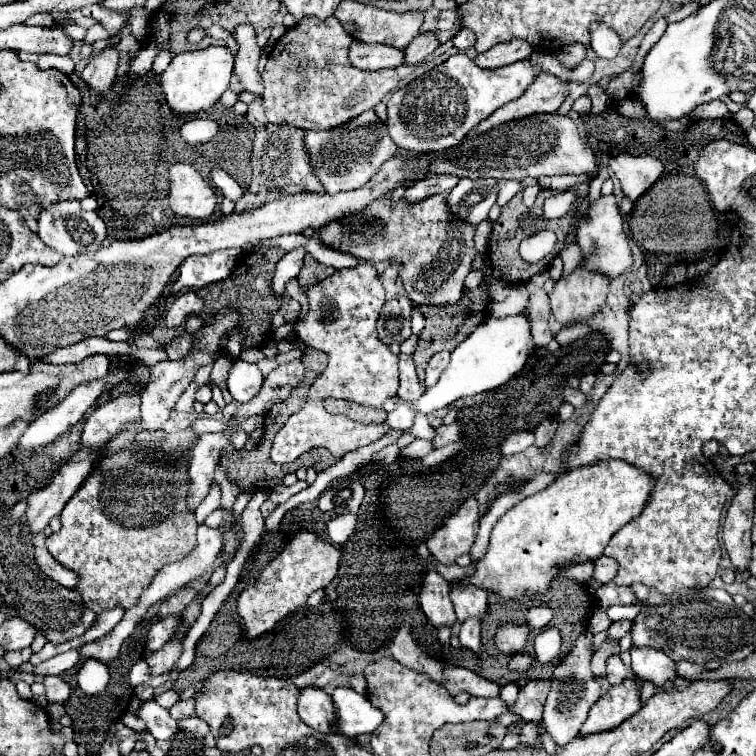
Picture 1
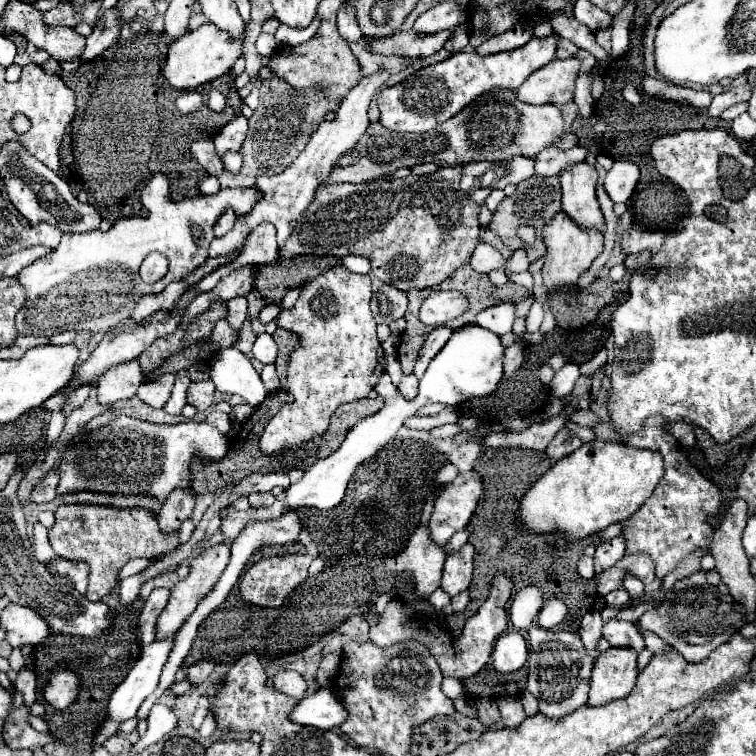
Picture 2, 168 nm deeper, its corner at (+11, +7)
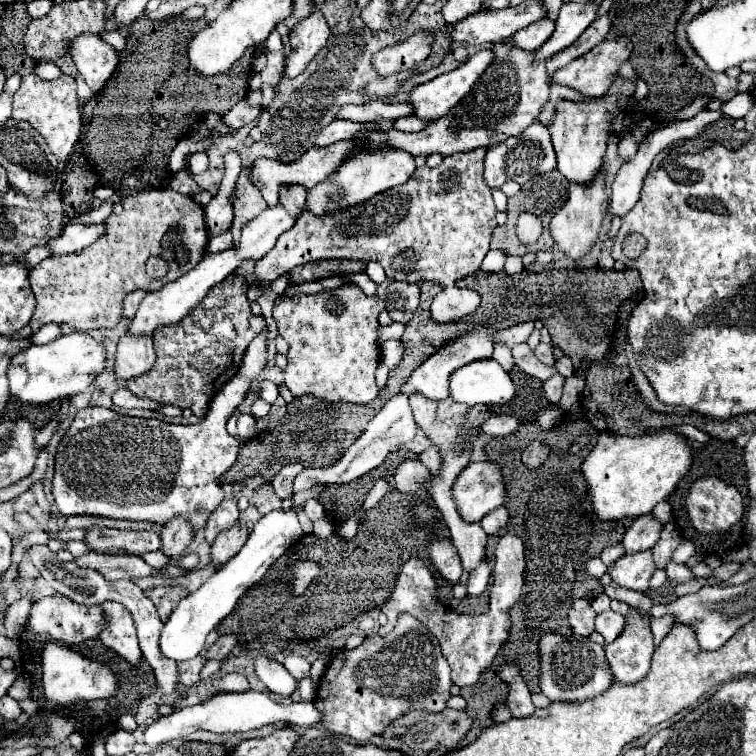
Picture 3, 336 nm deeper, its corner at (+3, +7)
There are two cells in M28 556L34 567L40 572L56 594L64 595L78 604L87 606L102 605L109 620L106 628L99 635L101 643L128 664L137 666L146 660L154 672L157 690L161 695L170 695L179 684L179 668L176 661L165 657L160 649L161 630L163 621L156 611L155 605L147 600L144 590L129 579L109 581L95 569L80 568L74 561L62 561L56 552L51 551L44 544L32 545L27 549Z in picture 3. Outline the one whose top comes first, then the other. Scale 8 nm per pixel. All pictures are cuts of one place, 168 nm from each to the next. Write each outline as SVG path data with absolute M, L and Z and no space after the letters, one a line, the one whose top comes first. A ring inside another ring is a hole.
M44 544L32 545L27 551L32 564L36 567L37 571L40 572L39 575L55 589L56 594L64 595L68 597L68 599L71 599L71 601L87 606L102 605L106 601L122 604L122 606L132 614L143 660L149 663L152 672L154 672L157 690L162 693L161 695L174 693L176 685L179 684L178 664L176 661L165 657L164 654L161 653L159 640L164 624L163 621L160 621L155 605L147 600L144 590L136 584L134 585L132 580L120 579L109 581L95 569L80 568L74 561L62 561L59 556L56 555L56 552L51 551Z
M106 601L102 606L106 611L109 623L100 633L99 640L106 648L128 661L128 664L140 665L143 654L139 647L137 629L132 620L132 614L122 604L112 601Z

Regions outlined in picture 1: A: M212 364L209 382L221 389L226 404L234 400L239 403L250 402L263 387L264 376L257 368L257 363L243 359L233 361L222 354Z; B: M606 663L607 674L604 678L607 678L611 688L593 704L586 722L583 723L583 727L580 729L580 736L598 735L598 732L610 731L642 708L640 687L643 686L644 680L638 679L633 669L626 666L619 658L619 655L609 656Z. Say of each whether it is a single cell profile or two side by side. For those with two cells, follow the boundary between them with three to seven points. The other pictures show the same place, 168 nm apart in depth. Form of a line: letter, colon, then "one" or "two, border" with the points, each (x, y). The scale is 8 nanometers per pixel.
A: two, border (233, 361), (226, 375), (226, 390), (233, 400)
B: two, border (611, 685), (621, 683), (626, 678), (633, 678), (639, 687)

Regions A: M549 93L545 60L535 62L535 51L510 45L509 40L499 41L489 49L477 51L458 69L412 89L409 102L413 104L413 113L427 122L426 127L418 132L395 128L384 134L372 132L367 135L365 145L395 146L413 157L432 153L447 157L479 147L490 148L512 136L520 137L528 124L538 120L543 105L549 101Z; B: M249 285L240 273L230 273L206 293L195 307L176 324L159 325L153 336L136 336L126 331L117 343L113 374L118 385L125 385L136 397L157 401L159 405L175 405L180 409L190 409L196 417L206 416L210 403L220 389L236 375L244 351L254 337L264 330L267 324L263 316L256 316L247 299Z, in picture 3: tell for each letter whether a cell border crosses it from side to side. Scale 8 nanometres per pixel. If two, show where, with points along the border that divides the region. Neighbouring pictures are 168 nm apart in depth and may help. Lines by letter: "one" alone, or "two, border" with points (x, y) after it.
A: two, border (489, 49), (492, 53), (492, 58), (474, 84), (452, 108), (428, 124)
B: two, border (153, 336), (156, 349), (156, 357), (153, 364), (147, 371), (129, 378), (124, 384)

